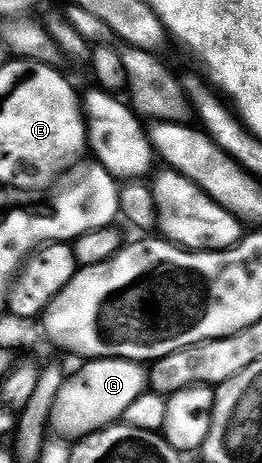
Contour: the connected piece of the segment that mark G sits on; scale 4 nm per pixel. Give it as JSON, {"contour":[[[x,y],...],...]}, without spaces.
{"contour":[[[102,357],[85,360],[81,365],[84,366],[73,377],[65,380],[54,401],[50,433],[64,443],[83,441],[92,433],[117,424],[126,407],[130,407],[130,403],[142,396],[150,385],[149,370],[139,361]]]}

